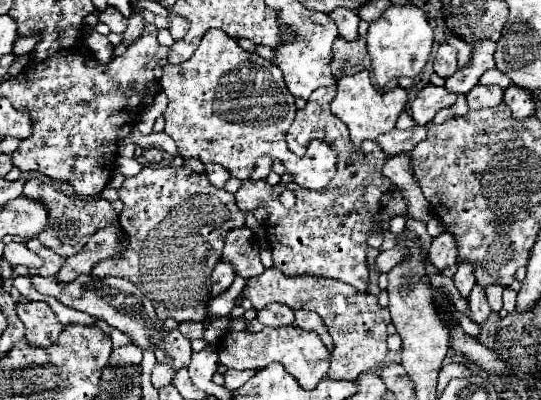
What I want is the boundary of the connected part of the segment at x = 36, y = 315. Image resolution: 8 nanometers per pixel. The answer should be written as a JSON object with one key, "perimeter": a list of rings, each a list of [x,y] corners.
{"perimeter":[[[44,301],[16,303],[16,313],[26,327],[24,339],[34,347],[52,345],[64,331],[64,325],[58,321],[50,305]]]}

